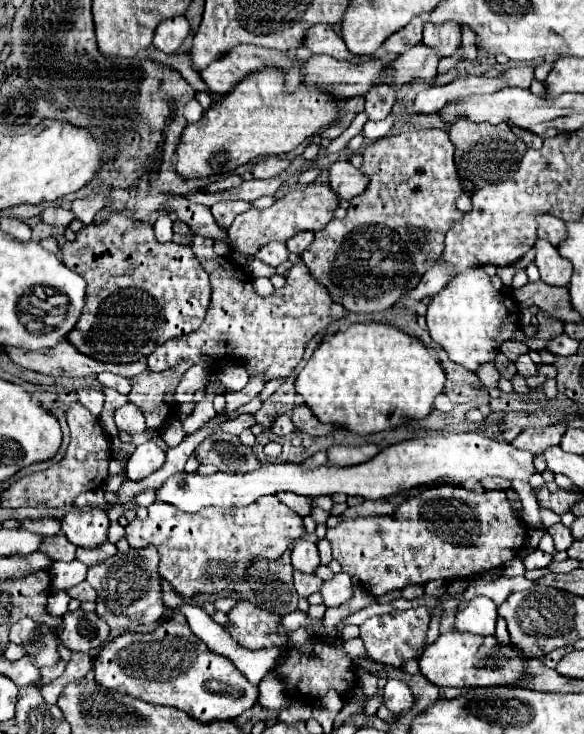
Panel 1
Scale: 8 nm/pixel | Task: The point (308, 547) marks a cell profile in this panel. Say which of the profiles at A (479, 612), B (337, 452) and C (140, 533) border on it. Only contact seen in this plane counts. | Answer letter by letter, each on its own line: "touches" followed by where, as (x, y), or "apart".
A: apart
B: apart
C: touches (296, 540)

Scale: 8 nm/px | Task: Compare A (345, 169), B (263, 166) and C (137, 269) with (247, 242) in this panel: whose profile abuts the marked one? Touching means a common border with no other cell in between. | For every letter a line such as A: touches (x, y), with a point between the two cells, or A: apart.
A: touches (333, 191)
B: apart
C: apart

